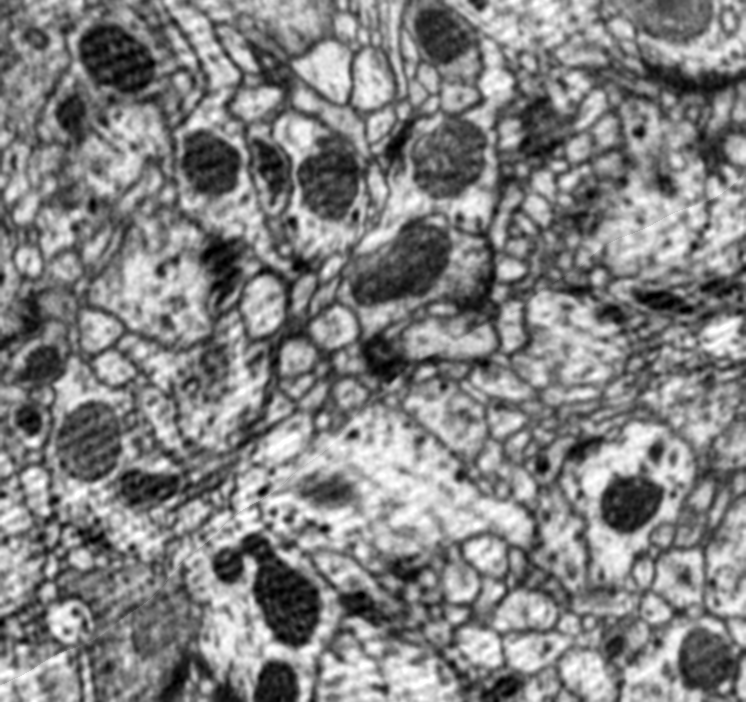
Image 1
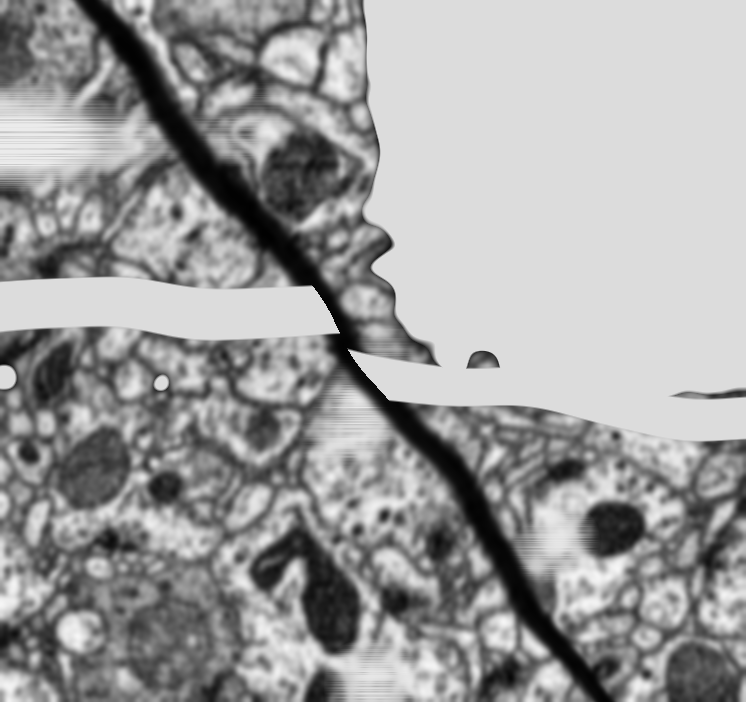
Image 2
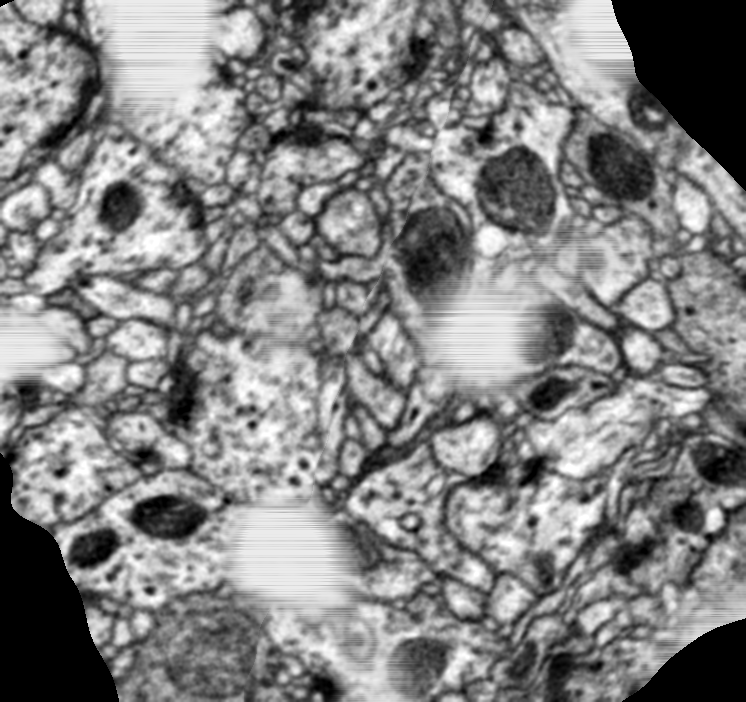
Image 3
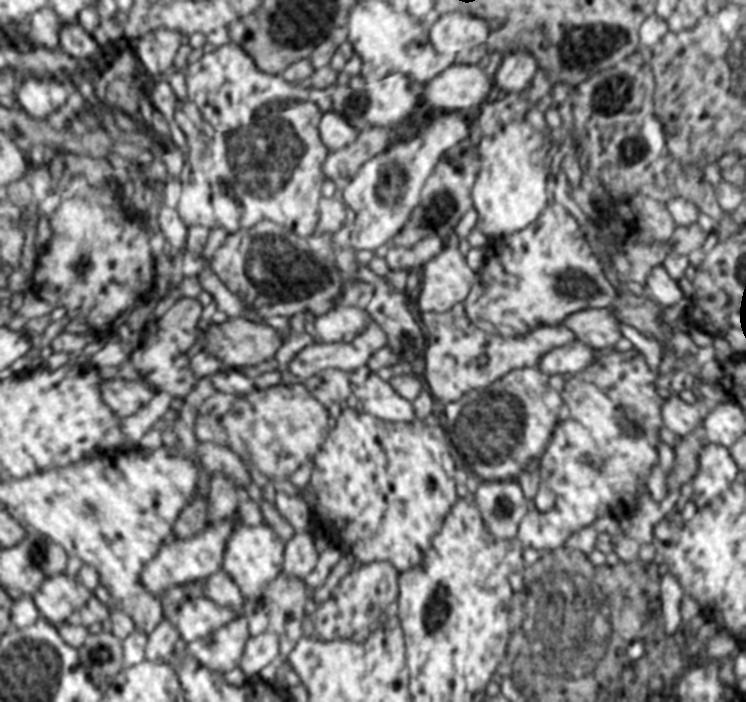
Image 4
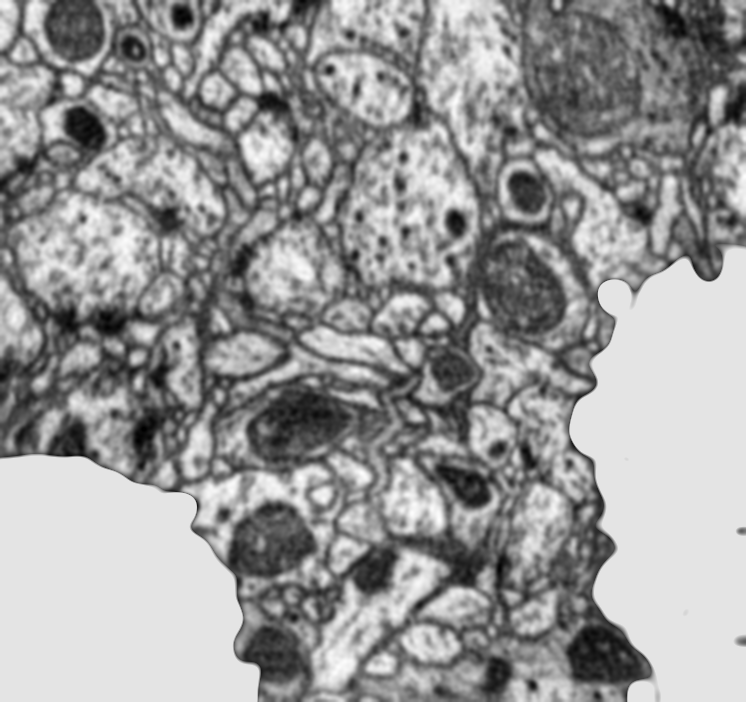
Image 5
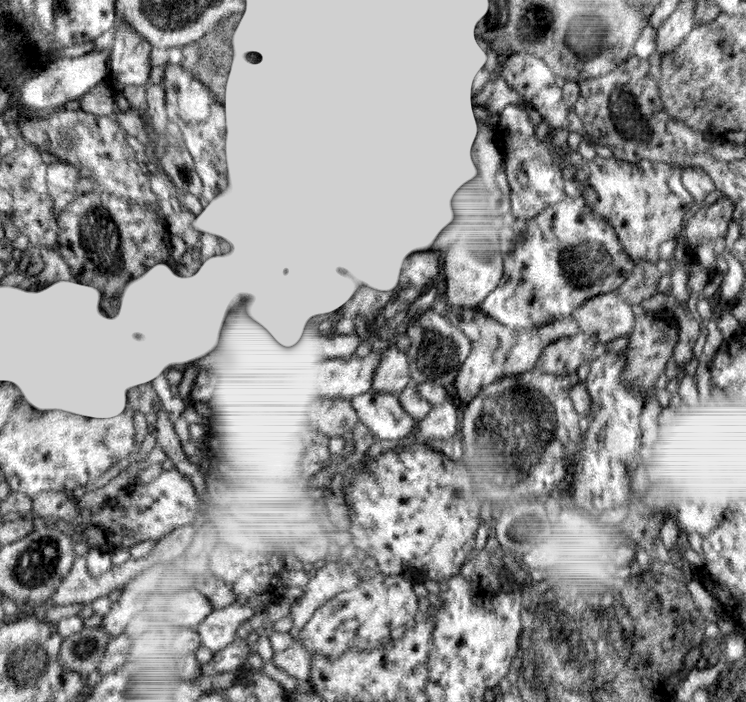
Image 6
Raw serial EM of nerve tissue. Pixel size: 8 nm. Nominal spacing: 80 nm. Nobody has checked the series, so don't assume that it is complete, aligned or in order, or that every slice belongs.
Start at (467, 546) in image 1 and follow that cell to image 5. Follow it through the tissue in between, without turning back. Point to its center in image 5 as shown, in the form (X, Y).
(265, 148)

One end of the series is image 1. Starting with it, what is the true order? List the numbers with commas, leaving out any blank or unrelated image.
1, 2, 3, 4, 5, 6

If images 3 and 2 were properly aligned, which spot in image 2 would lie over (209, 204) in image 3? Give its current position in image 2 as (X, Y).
(563, 454)

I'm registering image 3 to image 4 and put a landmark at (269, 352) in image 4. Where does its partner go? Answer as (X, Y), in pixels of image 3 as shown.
(347, 242)

